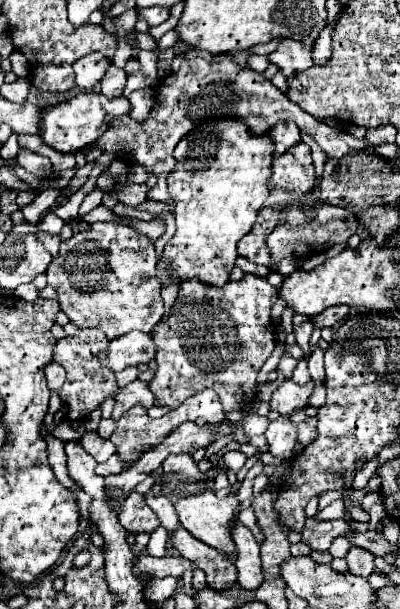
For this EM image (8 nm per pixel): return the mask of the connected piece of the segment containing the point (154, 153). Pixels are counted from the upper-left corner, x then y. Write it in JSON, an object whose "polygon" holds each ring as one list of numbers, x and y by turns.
{"polygon":[[203,59,183,61,181,69,177,73,167,75,159,87,155,89,155,107,147,121,137,123,129,121,125,127,111,125,107,133,97,141,105,151,113,151,119,157,125,155,133,165,145,165,149,171,153,171,157,177,167,177,175,165,173,161,173,149,177,141,193,129,193,125,199,125,205,119,211,117,237,117,243,123,249,125,253,135,263,135,267,129,271,129,277,121,295,121,301,131,309,133,321,149,329,157,345,157,355,151,373,153,371,143,353,137,347,131,329,127,325,123,319,123,315,117,305,113,297,103,289,101,287,95,283,95,271,81,267,81,261,73,247,69,241,69,233,59,213,61,207,63]]}

